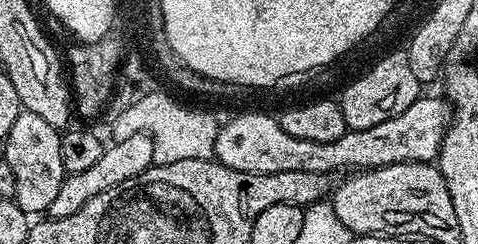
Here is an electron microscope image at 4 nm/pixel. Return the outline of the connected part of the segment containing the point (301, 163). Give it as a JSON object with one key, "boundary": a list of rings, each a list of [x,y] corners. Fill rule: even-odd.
{"boundary":[[[420,95],[419,99],[409,106],[397,118],[389,118],[389,122],[380,122],[377,126],[369,126],[369,130],[348,131],[337,138],[337,142],[308,142],[305,138],[293,138],[293,134],[285,134],[281,130],[278,119],[274,115],[259,110],[249,110],[251,120],[251,136],[255,138],[251,144],[227,144],[215,142],[214,159],[220,164],[229,166],[238,172],[260,172],[273,174],[281,170],[309,170],[309,174],[330,172],[337,174],[341,168],[347,170],[370,170],[384,168],[387,164],[400,164],[410,160],[431,162],[438,157],[439,147],[447,132],[449,123],[449,105],[446,99],[435,96]]]}

